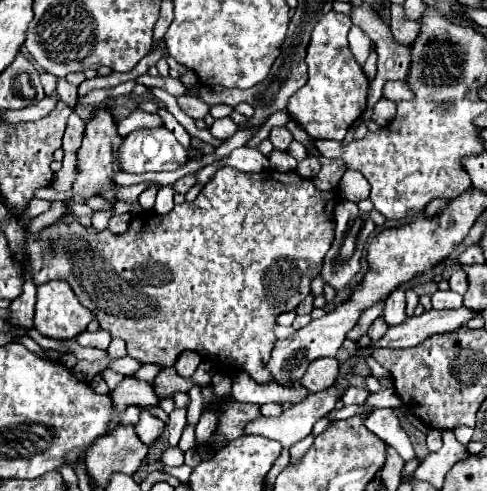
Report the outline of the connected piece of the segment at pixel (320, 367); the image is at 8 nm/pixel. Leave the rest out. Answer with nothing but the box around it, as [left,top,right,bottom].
[300,357,338,393]

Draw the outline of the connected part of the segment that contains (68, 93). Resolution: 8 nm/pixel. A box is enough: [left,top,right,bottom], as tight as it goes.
[58,79,78,107]

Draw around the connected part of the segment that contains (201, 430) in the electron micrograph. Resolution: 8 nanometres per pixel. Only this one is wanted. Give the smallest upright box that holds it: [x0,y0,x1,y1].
[196,411,218,445]

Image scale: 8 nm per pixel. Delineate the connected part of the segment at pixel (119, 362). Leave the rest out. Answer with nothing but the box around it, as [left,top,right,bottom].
[109,357,142,375]

